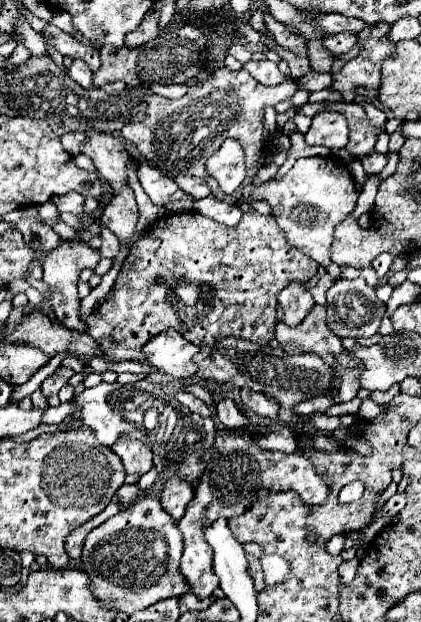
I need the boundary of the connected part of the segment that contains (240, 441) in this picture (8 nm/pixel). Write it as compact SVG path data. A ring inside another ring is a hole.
M245 431L239 435L217 433L215 445L211 449L211 461L205 467L203 479L195 489L195 497L187 507L187 513L179 521L179 531L185 537L179 573L189 583L189 593L205 599L219 585L219 579L213 571L213 555L209 555L209 545L203 539L203 527L207 527L211 519L231 519L233 515L241 515L255 499L263 499L269 493L279 491L297 491L299 497L309 505L319 505L329 495L329 487L325 487L325 481L317 475L311 461L295 461L295 453L287 455L279 451L261 451Z

